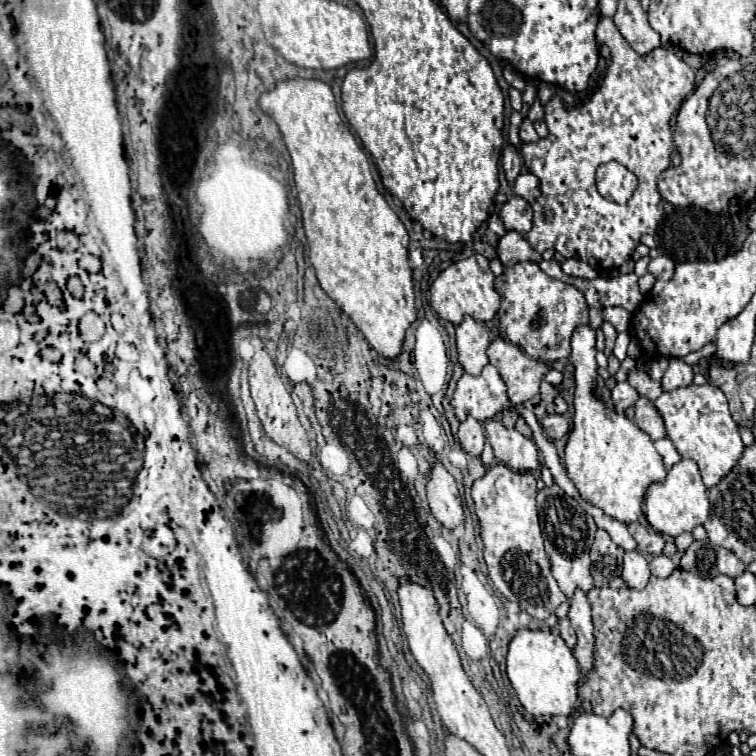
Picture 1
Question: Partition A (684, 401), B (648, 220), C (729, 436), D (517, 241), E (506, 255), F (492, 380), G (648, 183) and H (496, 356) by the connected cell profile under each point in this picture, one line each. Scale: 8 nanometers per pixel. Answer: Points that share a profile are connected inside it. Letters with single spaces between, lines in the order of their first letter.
A C
B G
D E
F
H

